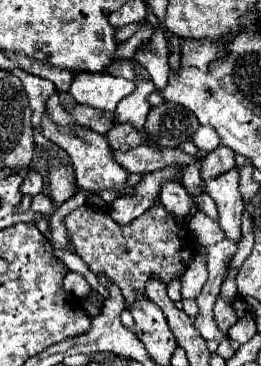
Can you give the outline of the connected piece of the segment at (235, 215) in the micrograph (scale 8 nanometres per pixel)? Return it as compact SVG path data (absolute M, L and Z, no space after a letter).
M238 169L224 173L222 177L214 177L214 181L204 181L206 193L214 199L218 207L218 223L224 231L226 239L238 243L242 239L240 221L244 213L244 201L238 191Z

